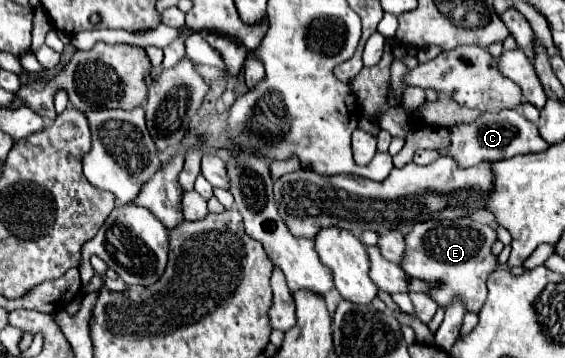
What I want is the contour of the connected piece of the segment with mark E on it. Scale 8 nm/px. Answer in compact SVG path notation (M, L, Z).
M472 218L460 220L428 220L414 224L406 234L406 258L402 268L408 276L436 284L430 288L430 298L440 308L446 308L456 298L462 298L466 312L478 312L486 300L486 280L498 268L498 256L492 254L492 244L498 240L492 226L474 222Z

